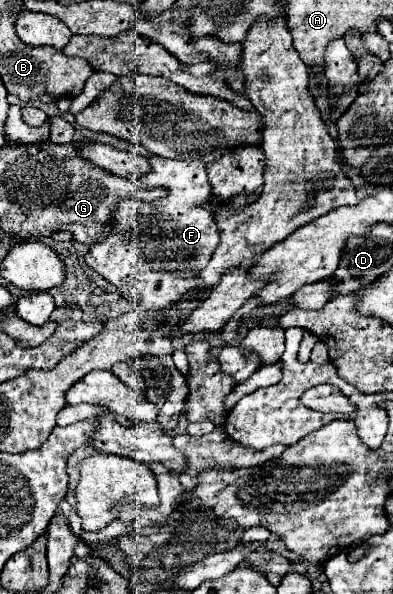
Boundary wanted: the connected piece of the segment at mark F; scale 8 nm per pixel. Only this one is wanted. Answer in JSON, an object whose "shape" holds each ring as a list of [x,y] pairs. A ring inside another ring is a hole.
{"shape":[[[151,157],[149,163],[151,173],[139,177],[137,183],[157,185],[159,181],[169,181],[169,197],[155,203],[143,203],[133,197],[121,201],[113,213],[113,233],[89,249],[85,263],[117,287],[125,299],[135,301],[135,305],[141,305],[145,311],[157,311],[181,301],[183,293],[193,287],[193,273],[209,263],[219,243],[219,229],[213,221],[213,213],[199,207],[199,203],[211,197],[203,161]],[[143,287],[149,287],[149,303],[145,303],[147,293],[139,293],[139,289],[145,291]],[[175,287],[177,293],[171,293],[169,289]]]}

